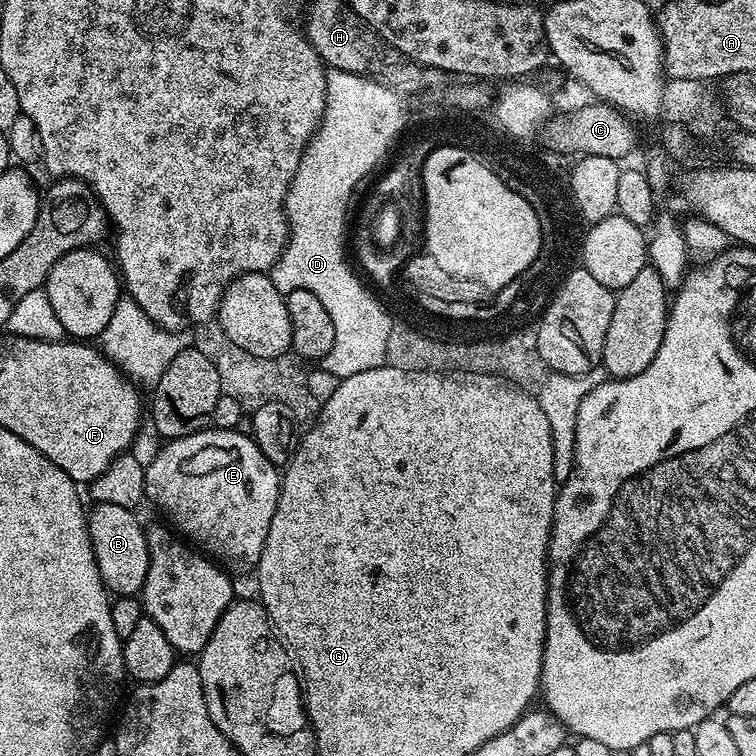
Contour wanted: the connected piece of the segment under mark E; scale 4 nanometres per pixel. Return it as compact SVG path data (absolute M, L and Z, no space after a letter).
M209 426L200 432L169 440L161 443L158 454L154 454L154 462L144 468L145 501L149 505L152 503L181 537L191 541L201 553L226 566L232 574L251 573L260 561L262 546L270 530L270 518L274 518L278 506L282 479L277 465L271 464L266 454L262 454L251 435L244 433L243 436L242 433L231 428Z

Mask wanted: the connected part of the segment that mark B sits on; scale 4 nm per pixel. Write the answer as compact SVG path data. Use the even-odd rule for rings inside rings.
M96 504L93 509L93 512L91 509L87 513L88 533L104 587L113 597L136 596L143 593L146 570L150 570L148 533L145 525L140 525L137 513L131 508Z

